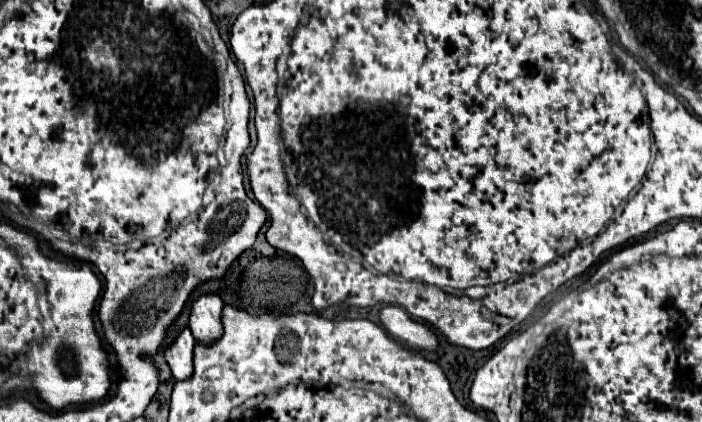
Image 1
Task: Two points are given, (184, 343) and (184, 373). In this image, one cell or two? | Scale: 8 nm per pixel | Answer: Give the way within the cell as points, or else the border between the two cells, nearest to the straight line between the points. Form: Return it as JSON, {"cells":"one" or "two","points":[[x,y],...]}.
{"cells":"one","points":[[185,359]]}

